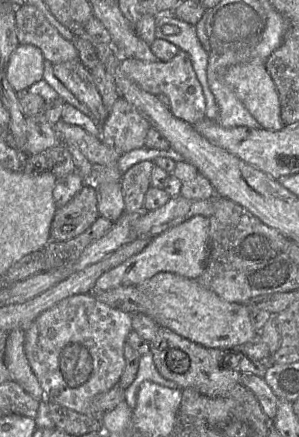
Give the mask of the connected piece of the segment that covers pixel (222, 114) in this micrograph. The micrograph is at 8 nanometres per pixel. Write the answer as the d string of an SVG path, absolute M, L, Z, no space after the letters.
M210 53L210 56L211 63L208 66L207 81L219 110L216 121L225 128L239 126L258 128L255 118L224 82L224 75L230 66L219 66L217 65L217 55Z

